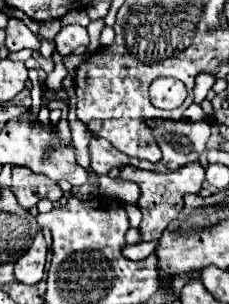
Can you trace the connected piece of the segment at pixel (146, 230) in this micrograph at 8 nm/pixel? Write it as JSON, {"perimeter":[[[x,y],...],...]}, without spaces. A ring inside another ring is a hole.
{"perimeter":[[[190,163],[174,173],[154,173],[154,171],[142,171],[142,169],[132,169],[132,167],[124,167],[120,171],[122,179],[134,181],[140,187],[140,199],[138,199],[138,209],[142,211],[142,223],[140,223],[140,241],[156,241],[164,227],[174,221],[178,217],[178,213],[184,207],[184,195],[188,193],[198,193],[202,189],[202,181],[204,181],[204,169],[200,163]]]}

